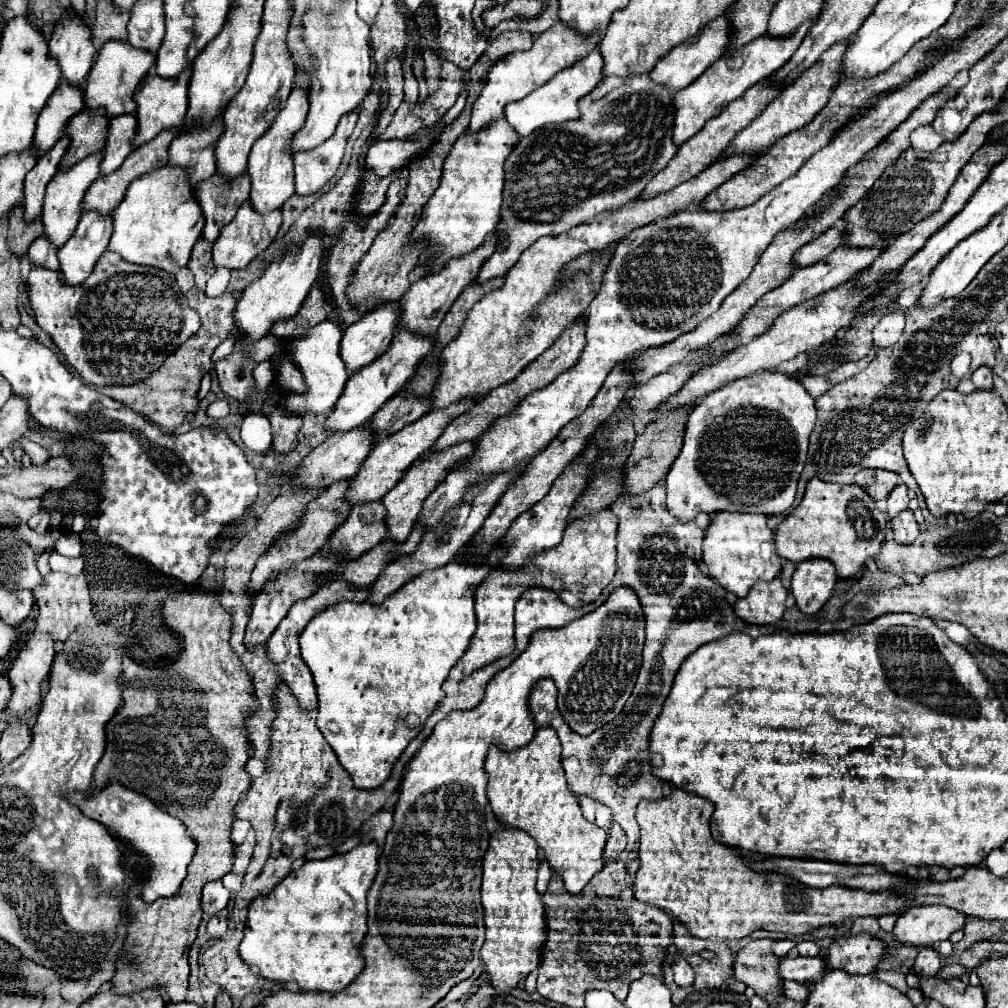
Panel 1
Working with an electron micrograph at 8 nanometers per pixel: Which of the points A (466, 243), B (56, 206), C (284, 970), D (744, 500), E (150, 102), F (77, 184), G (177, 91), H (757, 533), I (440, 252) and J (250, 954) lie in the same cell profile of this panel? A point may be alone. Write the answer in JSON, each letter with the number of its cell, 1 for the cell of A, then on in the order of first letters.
{"A":1,"B":2,"C":3,"D":4,"E":5,"F":2,"G":5,"H":6,"I":1,"J":3}

